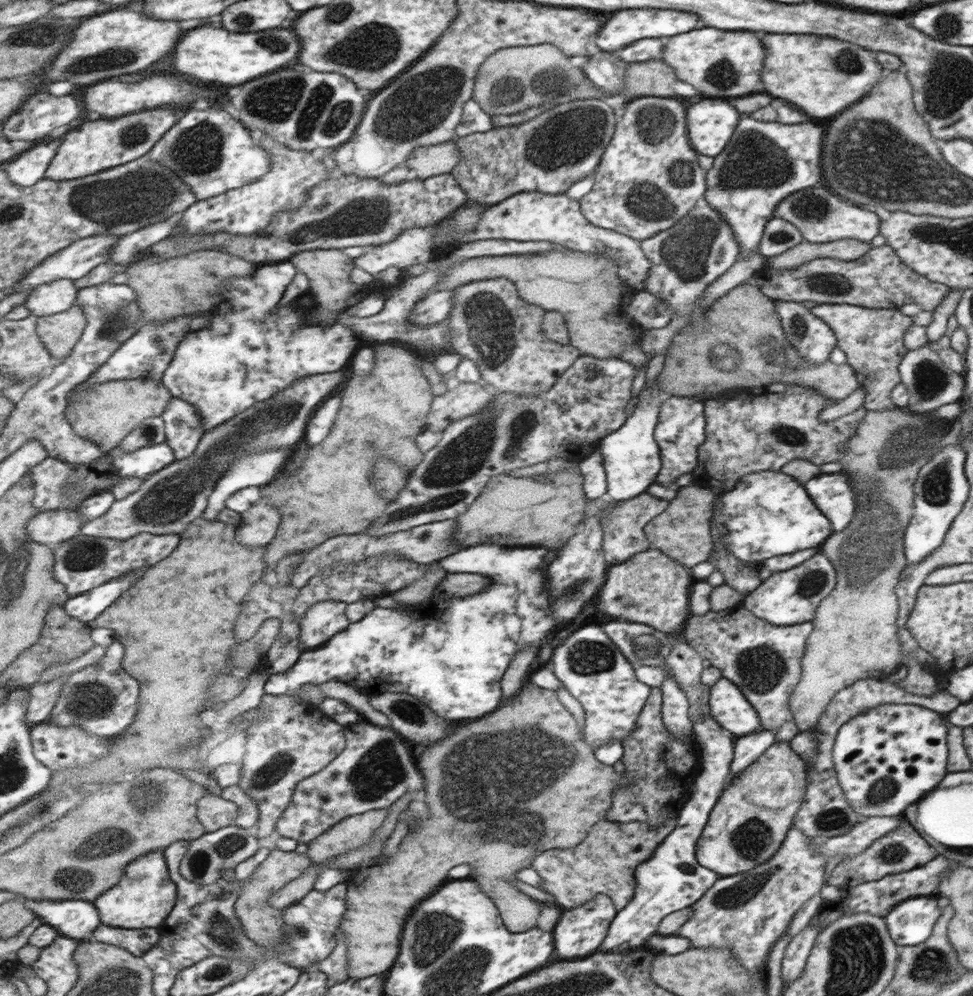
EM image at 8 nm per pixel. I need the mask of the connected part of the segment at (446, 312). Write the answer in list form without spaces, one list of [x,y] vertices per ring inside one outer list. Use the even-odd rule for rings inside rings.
[[[440,290],[428,293],[419,300],[409,314],[409,322],[418,326],[443,323],[454,310],[453,290]]]

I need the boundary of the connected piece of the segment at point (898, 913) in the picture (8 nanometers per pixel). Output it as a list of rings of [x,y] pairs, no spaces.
[[[921,896],[900,903],[888,913],[886,921],[895,944],[904,948],[926,941],[942,913],[938,901],[937,896]]]

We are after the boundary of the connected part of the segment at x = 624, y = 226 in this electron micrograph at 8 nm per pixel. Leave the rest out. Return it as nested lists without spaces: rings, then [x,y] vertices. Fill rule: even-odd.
[[[640,97],[625,103],[624,116],[620,118],[615,134],[593,174],[594,186],[579,201],[583,215],[592,224],[642,241],[674,226],[696,207],[696,200],[707,192],[707,184],[704,184],[707,176],[702,168],[698,168],[696,152],[688,144],[690,133],[686,130],[686,116],[686,108],[678,100],[668,97]]]

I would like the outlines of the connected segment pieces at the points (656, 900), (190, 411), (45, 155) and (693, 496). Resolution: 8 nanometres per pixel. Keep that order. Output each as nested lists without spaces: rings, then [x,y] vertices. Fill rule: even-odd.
[[[709,714],[702,722],[694,724],[693,731],[695,741],[703,752],[703,771],[695,784],[690,800],[676,816],[678,823],[675,830],[663,840],[650,859],[636,868],[635,896],[616,915],[616,924],[610,926],[612,930],[607,932],[608,940],[604,942],[604,948],[599,948],[600,954],[616,955],[622,949],[629,951],[646,948],[648,938],[658,934],[664,918],[671,912],[696,903],[720,879],[719,873],[715,870],[698,864],[695,855],[696,842],[706,826],[710,812],[728,785],[736,738]]]
[[[174,397],[163,417],[167,422],[166,443],[175,449],[177,459],[192,457],[206,434],[199,408],[183,398]]]
[[[58,138],[50,144],[37,145],[36,148],[18,156],[8,168],[12,182],[27,187],[46,179],[47,172],[64,142],[64,138]]]
[[[694,484],[679,488],[676,498],[669,502],[671,506],[657,519],[653,519],[645,529],[646,536],[652,541],[654,548],[689,567],[706,561],[713,549],[711,520],[716,493],[708,487]]]

